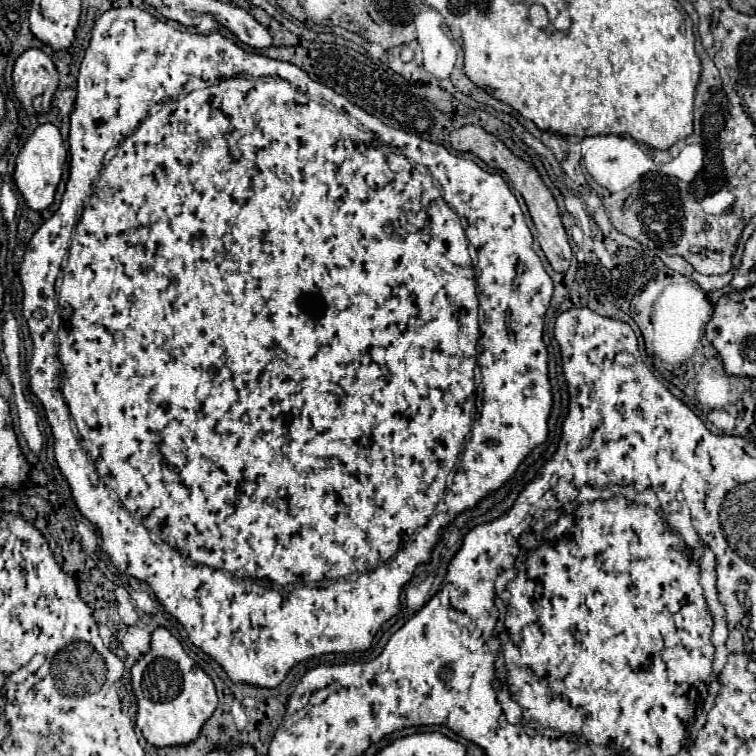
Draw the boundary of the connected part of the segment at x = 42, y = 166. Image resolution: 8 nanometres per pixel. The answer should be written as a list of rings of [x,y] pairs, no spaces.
[[[51,123],[39,125],[33,131],[33,135],[27,139],[27,143],[21,147],[21,151],[17,155],[17,167],[13,173],[13,181],[15,181],[15,187],[19,189],[19,193],[23,195],[25,203],[33,211],[43,211],[53,203],[53,195],[61,181],[65,159],[67,159],[67,151],[65,151],[61,133]]]

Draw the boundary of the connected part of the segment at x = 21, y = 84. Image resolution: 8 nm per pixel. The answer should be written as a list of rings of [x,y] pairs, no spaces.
[[[27,49],[17,61],[13,69],[13,89],[17,99],[21,101],[23,109],[29,115],[39,113],[33,107],[33,99],[43,99],[43,111],[47,113],[51,109],[53,95],[57,91],[57,69],[49,55],[45,55],[41,49]]]

